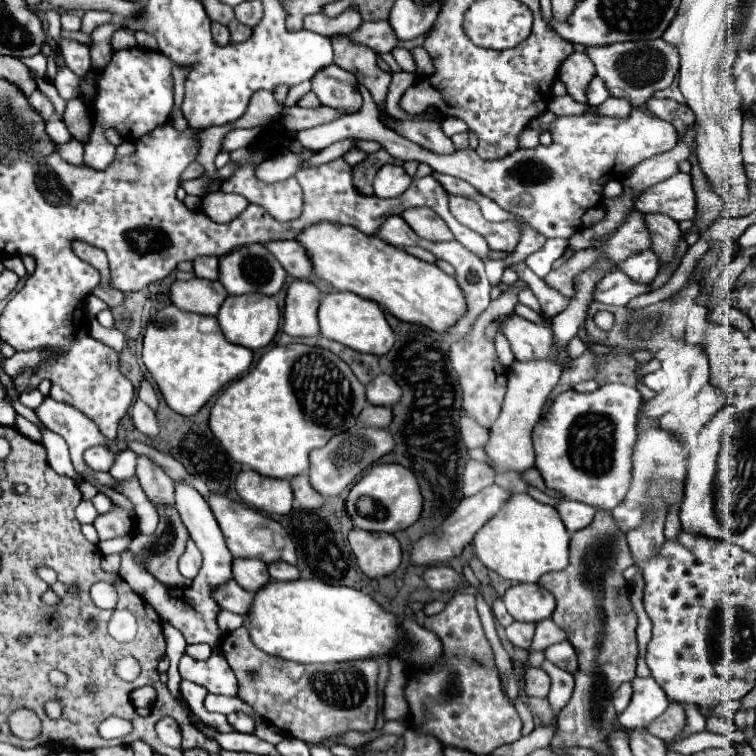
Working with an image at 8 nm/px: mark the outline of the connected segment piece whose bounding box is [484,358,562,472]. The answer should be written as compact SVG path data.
M552 358L514 362L508 372L508 390L504 396L502 412L490 428L490 438L484 446L486 456L494 472L524 472L534 466L534 448L532 448L532 428L540 420L544 402L552 388L558 384L562 374L560 362Z

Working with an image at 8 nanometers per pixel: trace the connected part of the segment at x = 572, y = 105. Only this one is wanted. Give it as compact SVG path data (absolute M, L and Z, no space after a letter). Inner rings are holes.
M562 96L562 98L552 98L548 104L548 110L552 110L556 116L570 116L570 114L584 114L590 106L582 106L576 100L572 100L570 96Z

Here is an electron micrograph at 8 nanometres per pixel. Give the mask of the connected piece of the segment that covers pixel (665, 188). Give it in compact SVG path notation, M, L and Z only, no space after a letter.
M676 172L668 180L652 186L636 200L636 210L640 212L662 212L676 222L694 220L696 216L696 194L692 186L692 176Z

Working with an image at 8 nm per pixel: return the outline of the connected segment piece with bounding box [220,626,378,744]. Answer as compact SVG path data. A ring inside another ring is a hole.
M244 626L222 638L220 652L238 678L238 698L286 736L318 744L328 736L340 736L348 730L370 732L376 724L376 660L338 664L298 664L282 660L254 648Z

